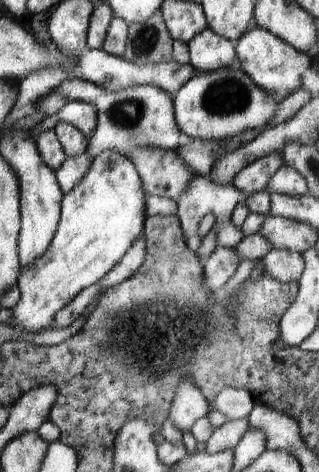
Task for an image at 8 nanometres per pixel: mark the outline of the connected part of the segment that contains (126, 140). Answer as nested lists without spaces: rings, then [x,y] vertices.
[[[79,78],[64,80],[56,91],[64,100],[86,101],[96,106],[97,125],[90,136],[88,154],[95,157],[104,150],[125,155],[132,148],[162,148],[176,151],[180,148],[180,133],[173,109],[173,97],[165,90],[152,85],[138,85],[132,88],[108,92],[92,82]]]

